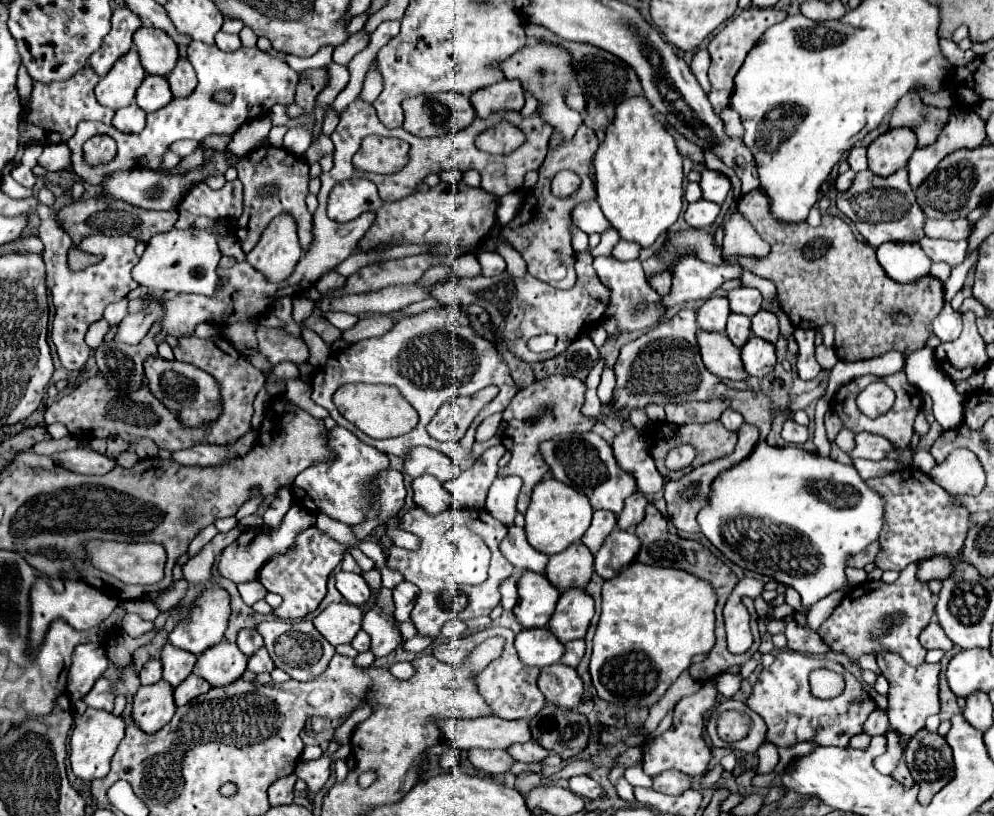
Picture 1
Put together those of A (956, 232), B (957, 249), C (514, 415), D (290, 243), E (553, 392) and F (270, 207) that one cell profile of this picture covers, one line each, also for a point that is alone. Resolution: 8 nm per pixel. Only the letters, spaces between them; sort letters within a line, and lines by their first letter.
A
B
C E
D
F

